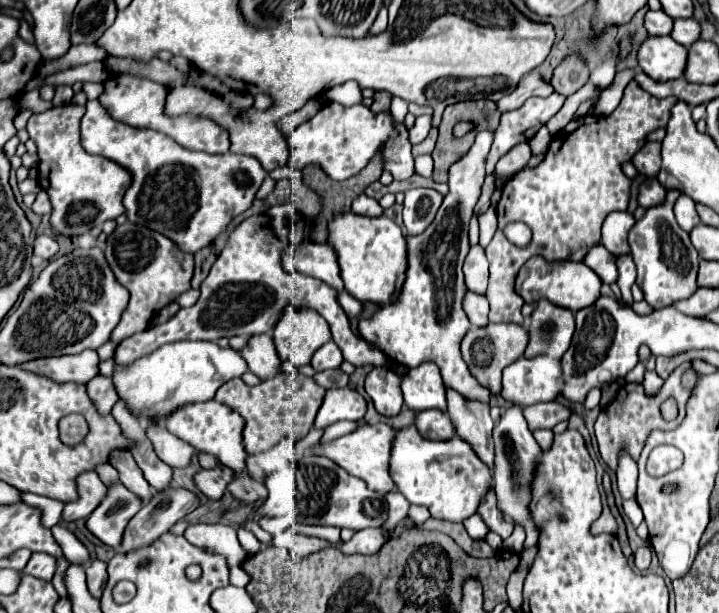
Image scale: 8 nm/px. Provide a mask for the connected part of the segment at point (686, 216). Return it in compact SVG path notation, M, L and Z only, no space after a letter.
M682 194L676 204L674 204L674 214L676 214L676 220L680 224L682 230L690 232L694 226L700 224L700 218L696 214L696 208L694 208L694 200L686 194Z

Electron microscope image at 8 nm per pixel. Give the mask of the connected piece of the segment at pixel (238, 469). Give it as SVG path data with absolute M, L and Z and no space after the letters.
M206 400L206 402L192 402L184 404L168 414L164 418L166 430L180 440L192 444L196 450L204 450L214 454L224 466L228 466L234 472L234 480L228 482L226 492L230 492L240 504L254 504L260 500L260 494L256 490L256 480L246 472L246 450L242 444L242 428L244 428L244 418L232 410L226 404L220 404L216 400Z

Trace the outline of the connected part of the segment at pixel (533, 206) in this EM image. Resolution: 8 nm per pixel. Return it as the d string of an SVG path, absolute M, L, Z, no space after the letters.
M632 80L624 90L620 106L610 116L586 114L572 120L552 138L548 152L538 166L526 166L514 174L502 188L498 208L502 210L500 214L506 224L528 224L532 240L528 246L520 248L508 242L502 228L496 230L486 248L490 262L488 288L492 288L492 274L518 274L528 258L534 256L542 256L546 262L582 262L586 252L600 242L604 218L614 210L628 210L632 180L622 172L622 164L634 158L634 154L646 144L650 132L666 128L676 102L674 96L662 100L654 98Z

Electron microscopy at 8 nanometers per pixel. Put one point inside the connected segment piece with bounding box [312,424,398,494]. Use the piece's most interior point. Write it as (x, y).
(365, 453)

